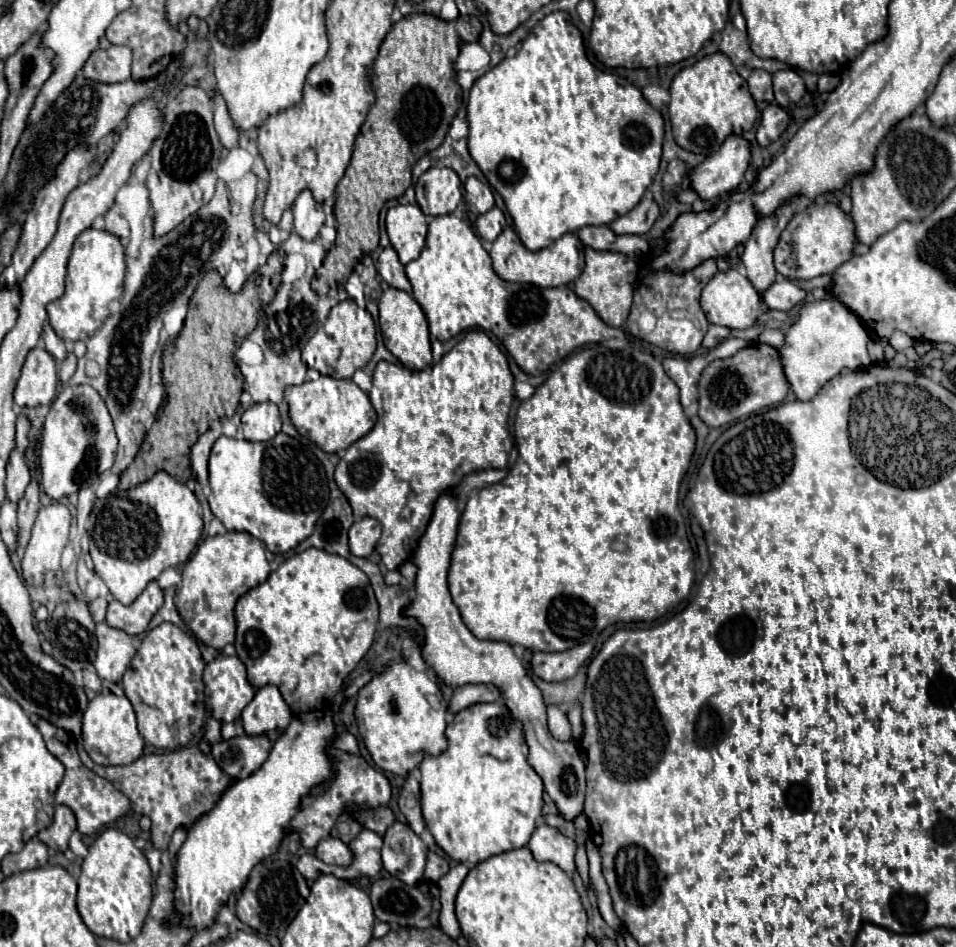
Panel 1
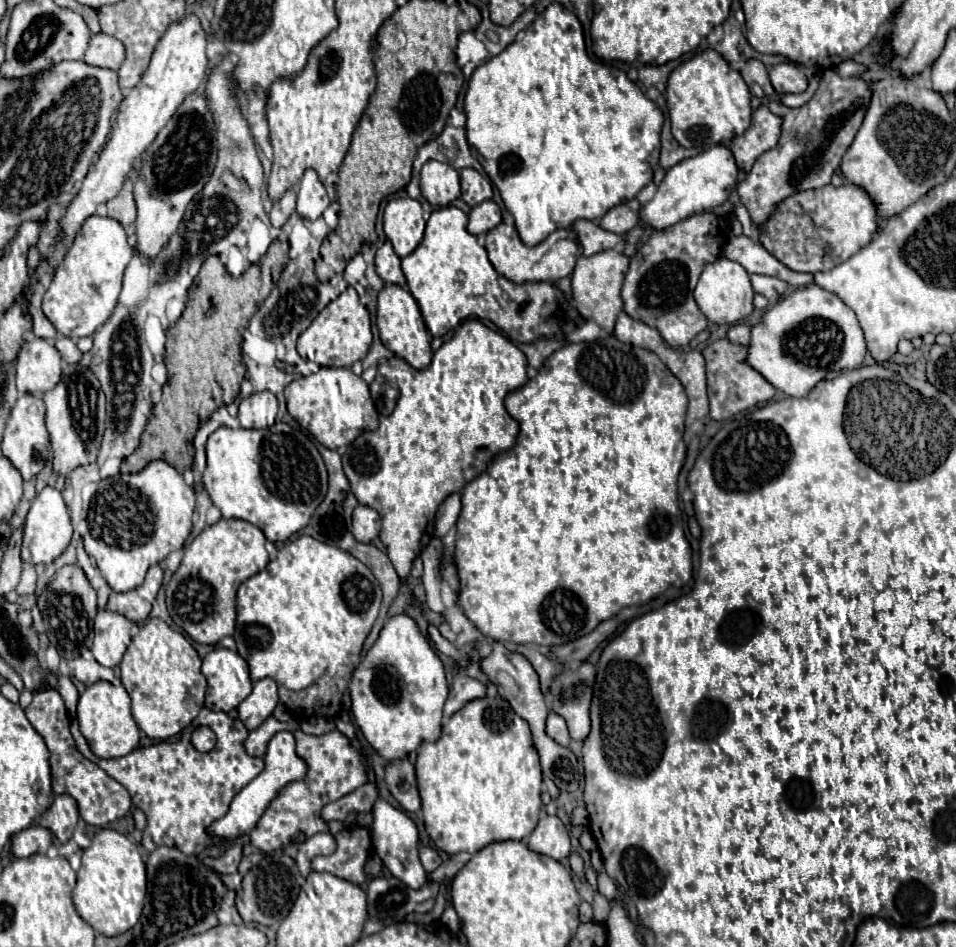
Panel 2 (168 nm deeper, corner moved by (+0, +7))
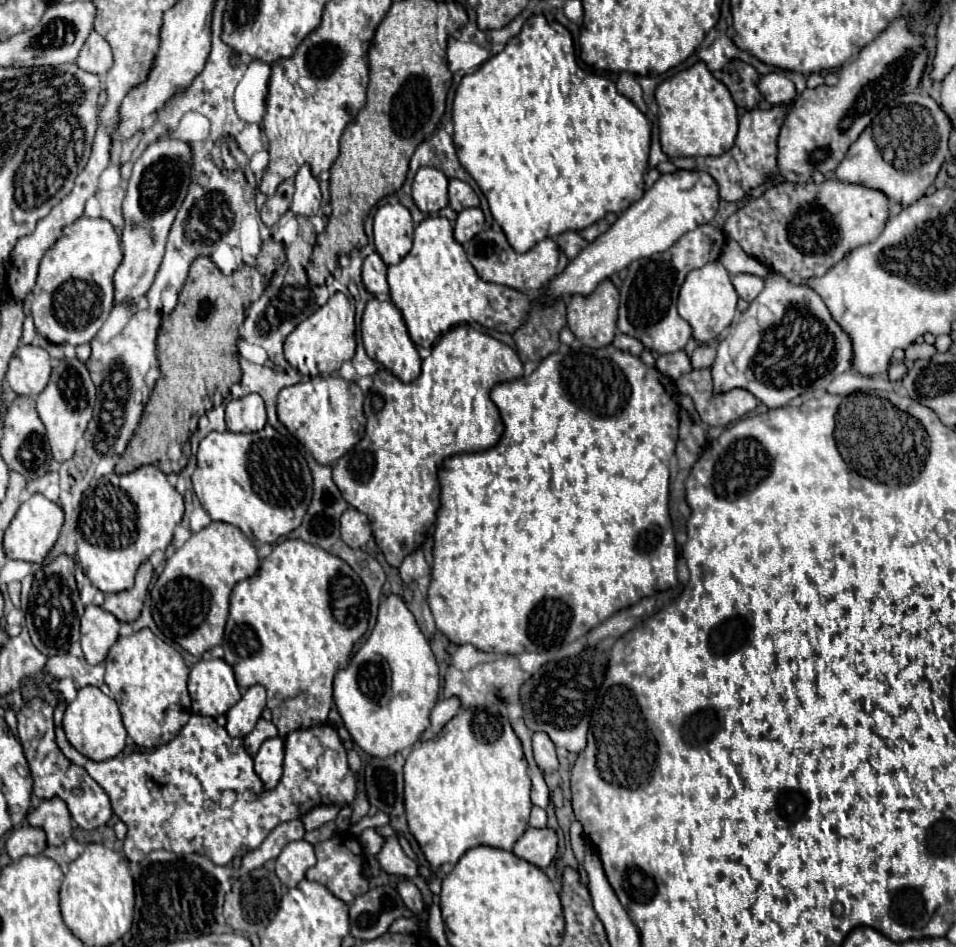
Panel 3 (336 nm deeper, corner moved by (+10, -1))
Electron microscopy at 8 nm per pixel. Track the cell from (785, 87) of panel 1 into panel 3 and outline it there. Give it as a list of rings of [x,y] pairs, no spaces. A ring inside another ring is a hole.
[[[774,72],[762,76],[758,88],[770,104],[788,104],[796,98],[796,88],[792,80],[788,80],[786,76],[774,74]]]

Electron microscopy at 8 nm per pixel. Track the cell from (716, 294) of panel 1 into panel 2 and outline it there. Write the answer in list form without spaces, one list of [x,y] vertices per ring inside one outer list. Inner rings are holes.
[[[718,258],[716,262],[712,262],[704,268],[704,272],[694,288],[694,300],[712,324],[732,326],[732,324],[748,318],[754,312],[754,304],[752,304],[754,290],[750,286],[750,274],[744,272],[744,268],[740,264],[736,264],[734,260]]]

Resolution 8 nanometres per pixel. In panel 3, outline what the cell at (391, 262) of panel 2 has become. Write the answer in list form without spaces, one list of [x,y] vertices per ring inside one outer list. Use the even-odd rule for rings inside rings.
[[[372,252],[370,256],[366,256],[364,260],[364,266],[362,266],[362,280],[364,280],[364,286],[368,292],[372,292],[374,296],[380,296],[380,294],[388,294],[390,288],[388,288],[388,280],[386,280],[386,264],[384,260]]]

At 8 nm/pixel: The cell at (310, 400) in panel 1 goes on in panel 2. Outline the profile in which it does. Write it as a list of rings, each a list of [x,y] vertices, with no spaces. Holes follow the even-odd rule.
[[[320,368],[316,374],[290,382],[284,394],[288,412],[330,450],[346,446],[362,432],[378,426],[378,412],[370,398],[368,384],[350,368]]]

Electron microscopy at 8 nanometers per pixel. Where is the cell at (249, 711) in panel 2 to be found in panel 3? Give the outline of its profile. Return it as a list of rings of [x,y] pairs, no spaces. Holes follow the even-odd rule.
[[[256,684],[242,694],[242,700],[234,704],[226,714],[226,730],[230,736],[244,738],[256,726],[262,710],[266,708],[266,690]]]

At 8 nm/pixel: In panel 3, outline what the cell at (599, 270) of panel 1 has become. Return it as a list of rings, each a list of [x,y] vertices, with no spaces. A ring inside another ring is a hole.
[[[608,278],[588,296],[570,296],[566,307],[568,328],[582,344],[604,348],[616,334],[618,300],[618,288]]]

